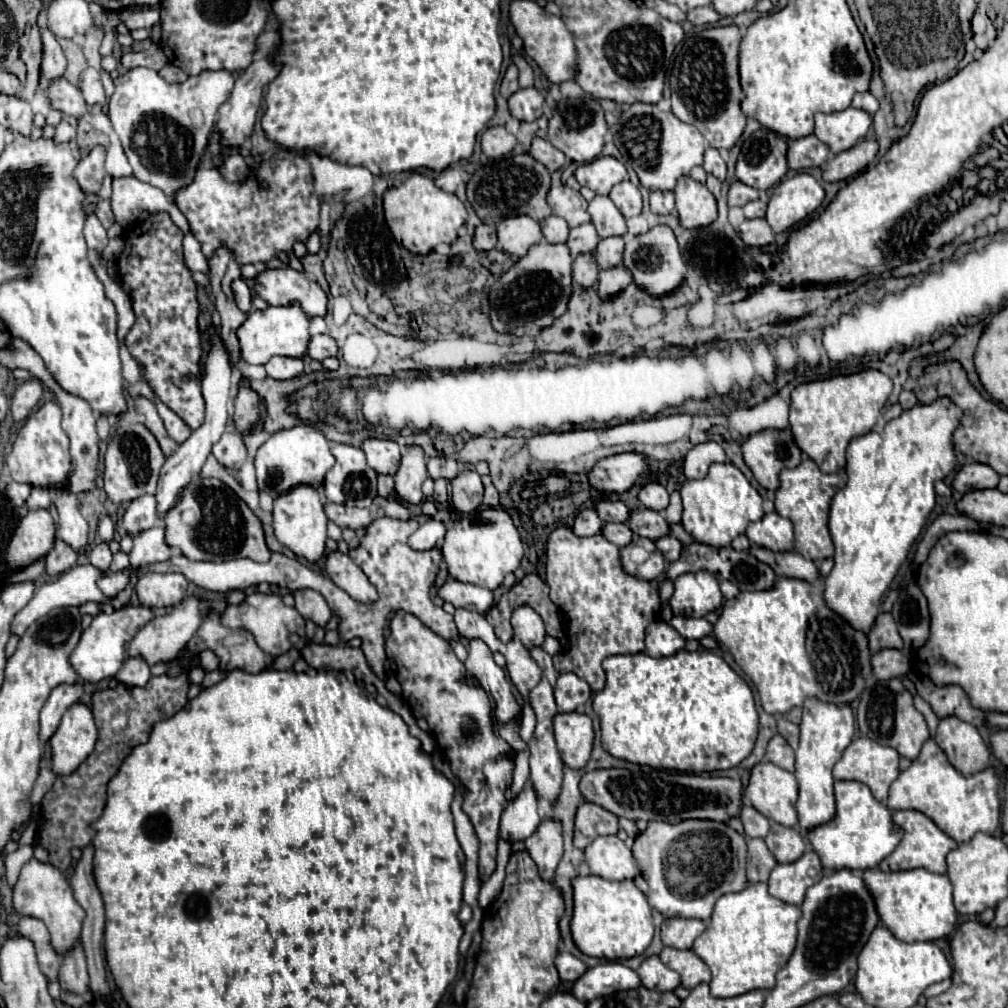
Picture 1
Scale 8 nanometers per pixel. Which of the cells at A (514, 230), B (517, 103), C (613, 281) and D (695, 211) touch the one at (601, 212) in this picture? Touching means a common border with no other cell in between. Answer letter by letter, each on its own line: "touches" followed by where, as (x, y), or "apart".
A: apart
B: apart
C: apart
D: apart

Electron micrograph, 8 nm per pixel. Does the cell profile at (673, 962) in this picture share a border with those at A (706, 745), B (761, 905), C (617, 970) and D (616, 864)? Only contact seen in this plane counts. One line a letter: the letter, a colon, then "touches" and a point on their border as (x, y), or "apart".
A: apart
B: touches (705, 963)
C: apart
D: apart

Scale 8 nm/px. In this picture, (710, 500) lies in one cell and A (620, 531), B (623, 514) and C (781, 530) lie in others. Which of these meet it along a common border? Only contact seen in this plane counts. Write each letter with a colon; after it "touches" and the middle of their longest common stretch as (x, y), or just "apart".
A: apart
B: apart
C: touches (753, 522)

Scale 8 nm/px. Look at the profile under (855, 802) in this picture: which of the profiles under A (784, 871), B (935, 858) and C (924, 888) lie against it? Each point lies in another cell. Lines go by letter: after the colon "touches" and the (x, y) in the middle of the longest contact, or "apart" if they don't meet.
A: touches (819, 858)
B: touches (899, 840)
C: touches (865, 870)

